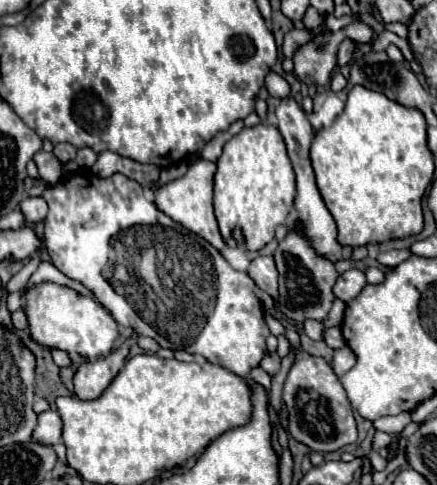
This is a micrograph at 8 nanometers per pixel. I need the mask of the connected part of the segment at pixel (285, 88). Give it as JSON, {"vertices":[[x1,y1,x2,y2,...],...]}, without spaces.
{"vertices":[[270,72,270,74,266,76,266,88,268,88,268,92,270,92,272,98,286,98,286,96,290,94,288,82,286,82,282,76,274,74,274,72]]}

